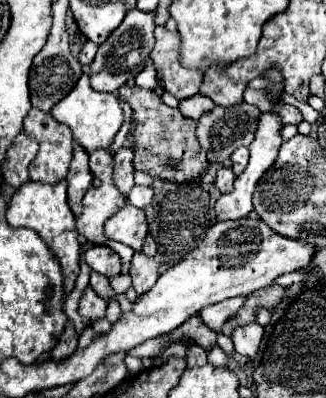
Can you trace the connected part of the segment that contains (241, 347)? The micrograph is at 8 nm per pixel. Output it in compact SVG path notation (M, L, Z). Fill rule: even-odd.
M247 323L245 327L237 327L233 329L233 343L235 343L235 351L239 355L245 357L255 357L259 343L263 337L263 327L257 323Z

